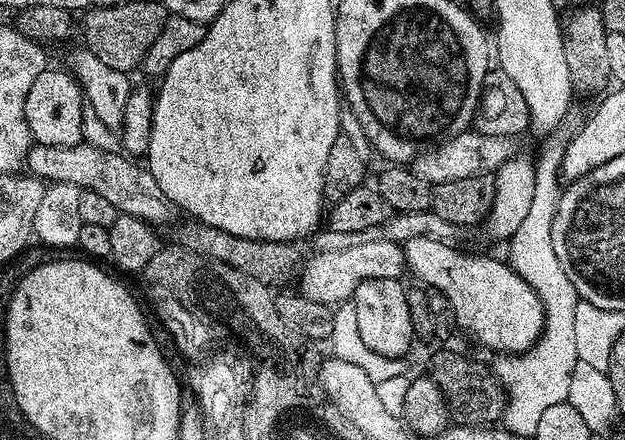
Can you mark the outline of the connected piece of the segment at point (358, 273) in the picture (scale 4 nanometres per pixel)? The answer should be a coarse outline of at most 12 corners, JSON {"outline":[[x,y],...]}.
{"outline":[[386,239],[315,252],[296,277],[308,299],[349,302],[368,279],[399,279],[405,248]]}

